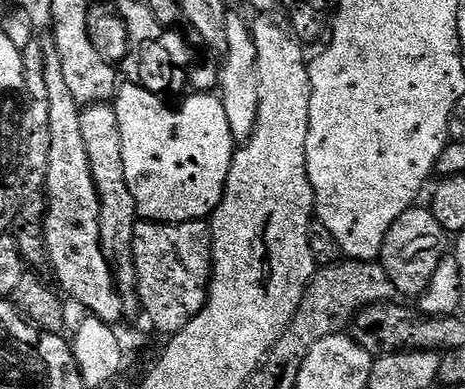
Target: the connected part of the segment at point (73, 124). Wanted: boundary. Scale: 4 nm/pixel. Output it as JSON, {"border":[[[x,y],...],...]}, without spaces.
{"border":[[[52,43],[45,45],[45,78],[51,119],[51,153],[48,156],[44,219],[47,261],[50,266],[53,264],[60,292],[70,302],[78,301],[86,309],[86,314],[101,321],[116,323],[125,317],[125,308],[121,294],[117,292],[113,266],[101,246],[101,196],[95,187],[91,162],[87,159],[87,146],[83,144],[79,127],[82,106],[75,103],[67,82],[63,80],[63,63],[59,63],[59,51]]]}

